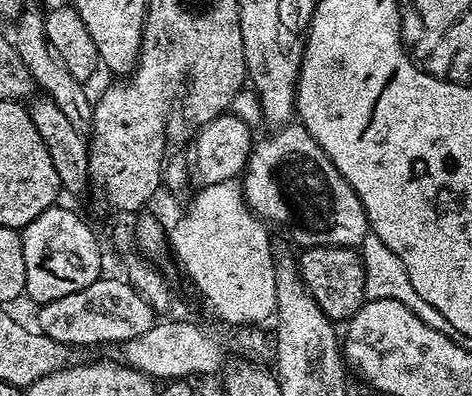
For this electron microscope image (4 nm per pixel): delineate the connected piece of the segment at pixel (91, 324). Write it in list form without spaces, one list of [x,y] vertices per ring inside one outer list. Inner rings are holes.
[[[99,277],[92,285],[88,285],[88,289],[80,289],[80,293],[68,293],[68,297],[56,297],[56,301],[41,304],[37,308],[37,330],[52,337],[52,341],[79,349],[94,347],[97,343],[121,345],[132,337],[148,333],[148,329],[152,329],[156,322],[152,305],[125,278],[106,278]]]

